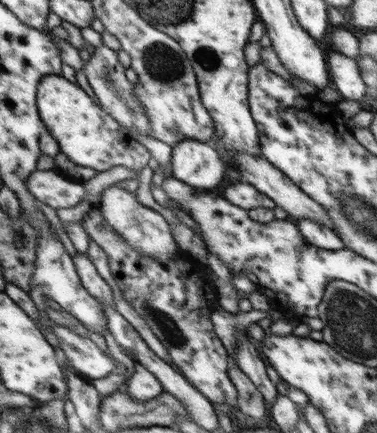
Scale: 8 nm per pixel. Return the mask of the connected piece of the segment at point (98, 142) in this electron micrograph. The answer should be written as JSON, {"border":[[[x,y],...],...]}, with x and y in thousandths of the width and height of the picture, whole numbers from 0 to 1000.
{"border":[[[122,173],[98,199],[95,242],[117,291],[151,323],[159,349],[215,386],[284,395],[326,383],[369,397],[395,376],[398,349],[212,203],[164,173]]]}

